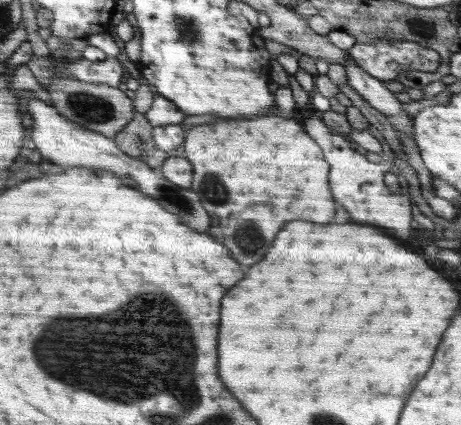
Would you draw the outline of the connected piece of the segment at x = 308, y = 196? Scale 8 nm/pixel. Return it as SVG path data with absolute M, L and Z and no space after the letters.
M270 113L268 117L256 117L252 121L218 121L212 125L200 125L188 130L188 137L183 141L185 149L185 157L188 161L192 161L192 165L196 165L196 185L189 187L196 189L196 193L200 193L200 197L204 197L204 209L208 209L208 213L212 213L212 217L216 217L216 225L212 225L212 233L208 233L210 237L216 237L216 241L224 241L224 245L228 245L232 257L236 257L236 261L240 261L242 265L254 265L258 263L266 251L270 249L276 233L284 227L286 221L294 221L294 219L304 219L304 221L312 221L312 223L330 223L336 209L334 209L334 199L330 195L330 187L328 187L328 163L322 157L320 145L316 145L316 141L312 139L306 131L302 131L302 124L292 121L292 119L284 119L284 116L278 113Z

